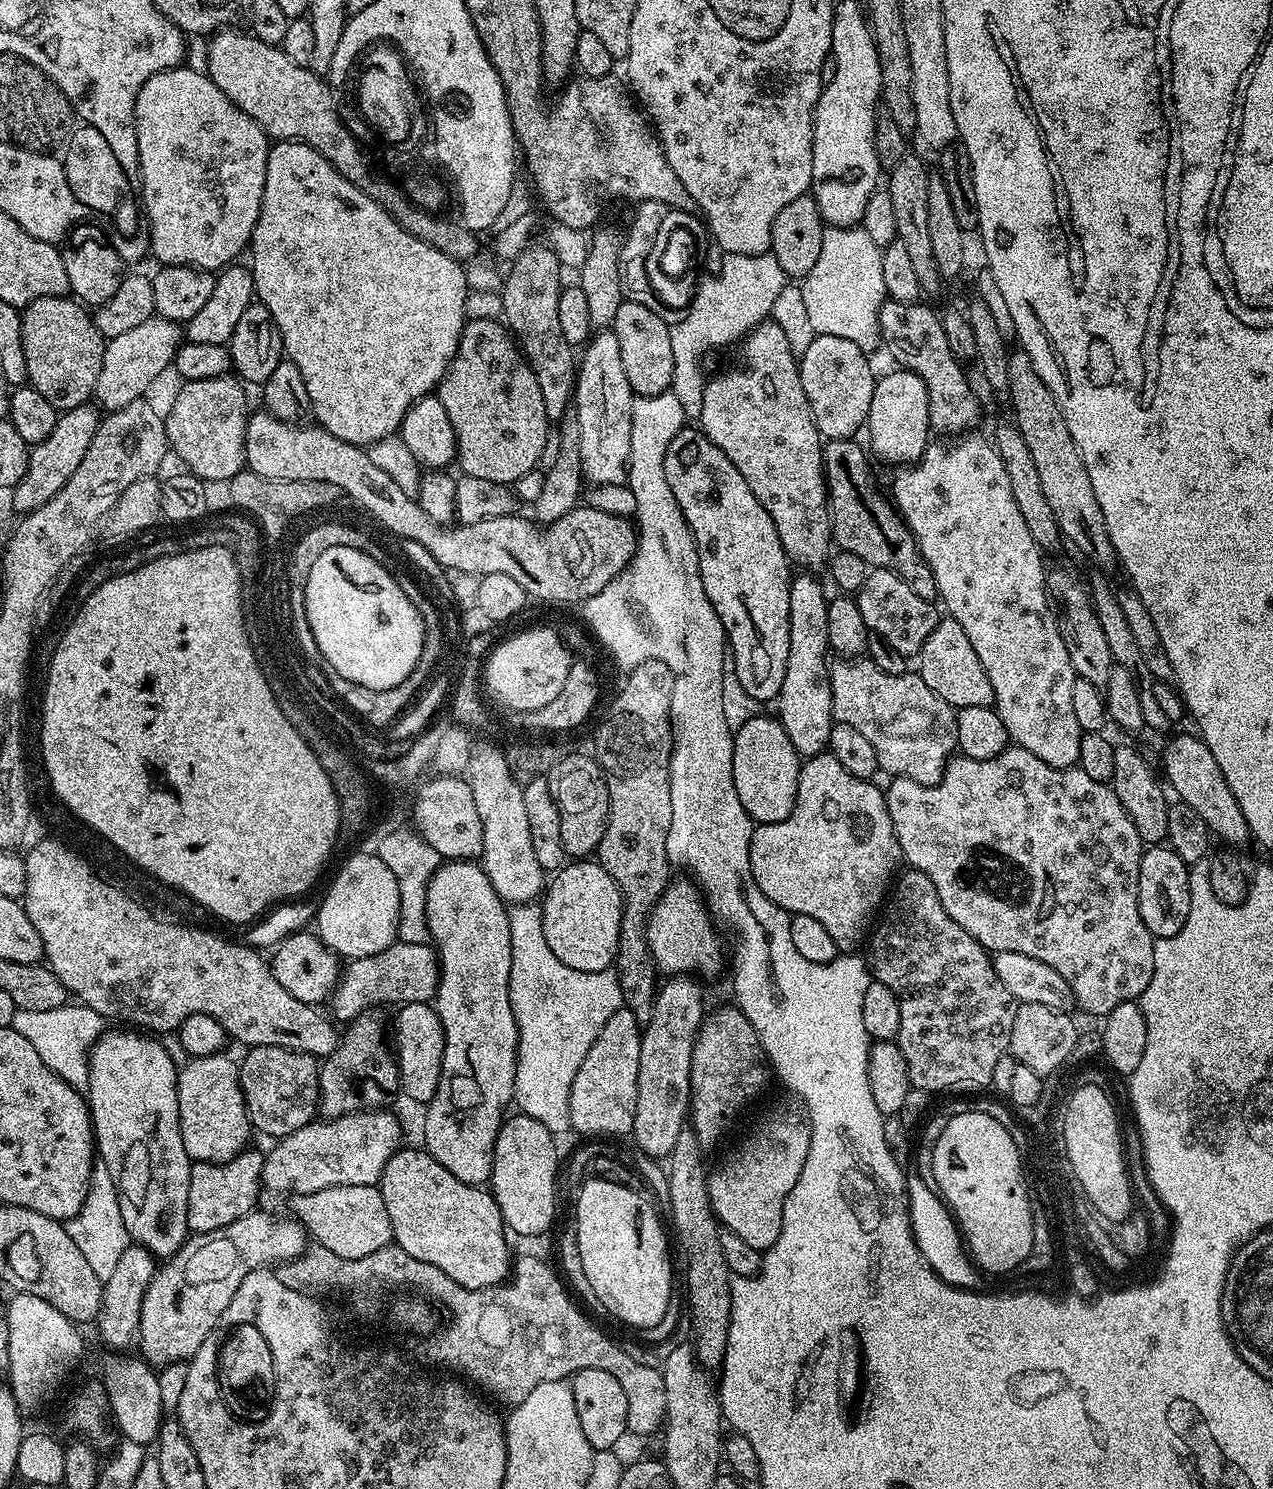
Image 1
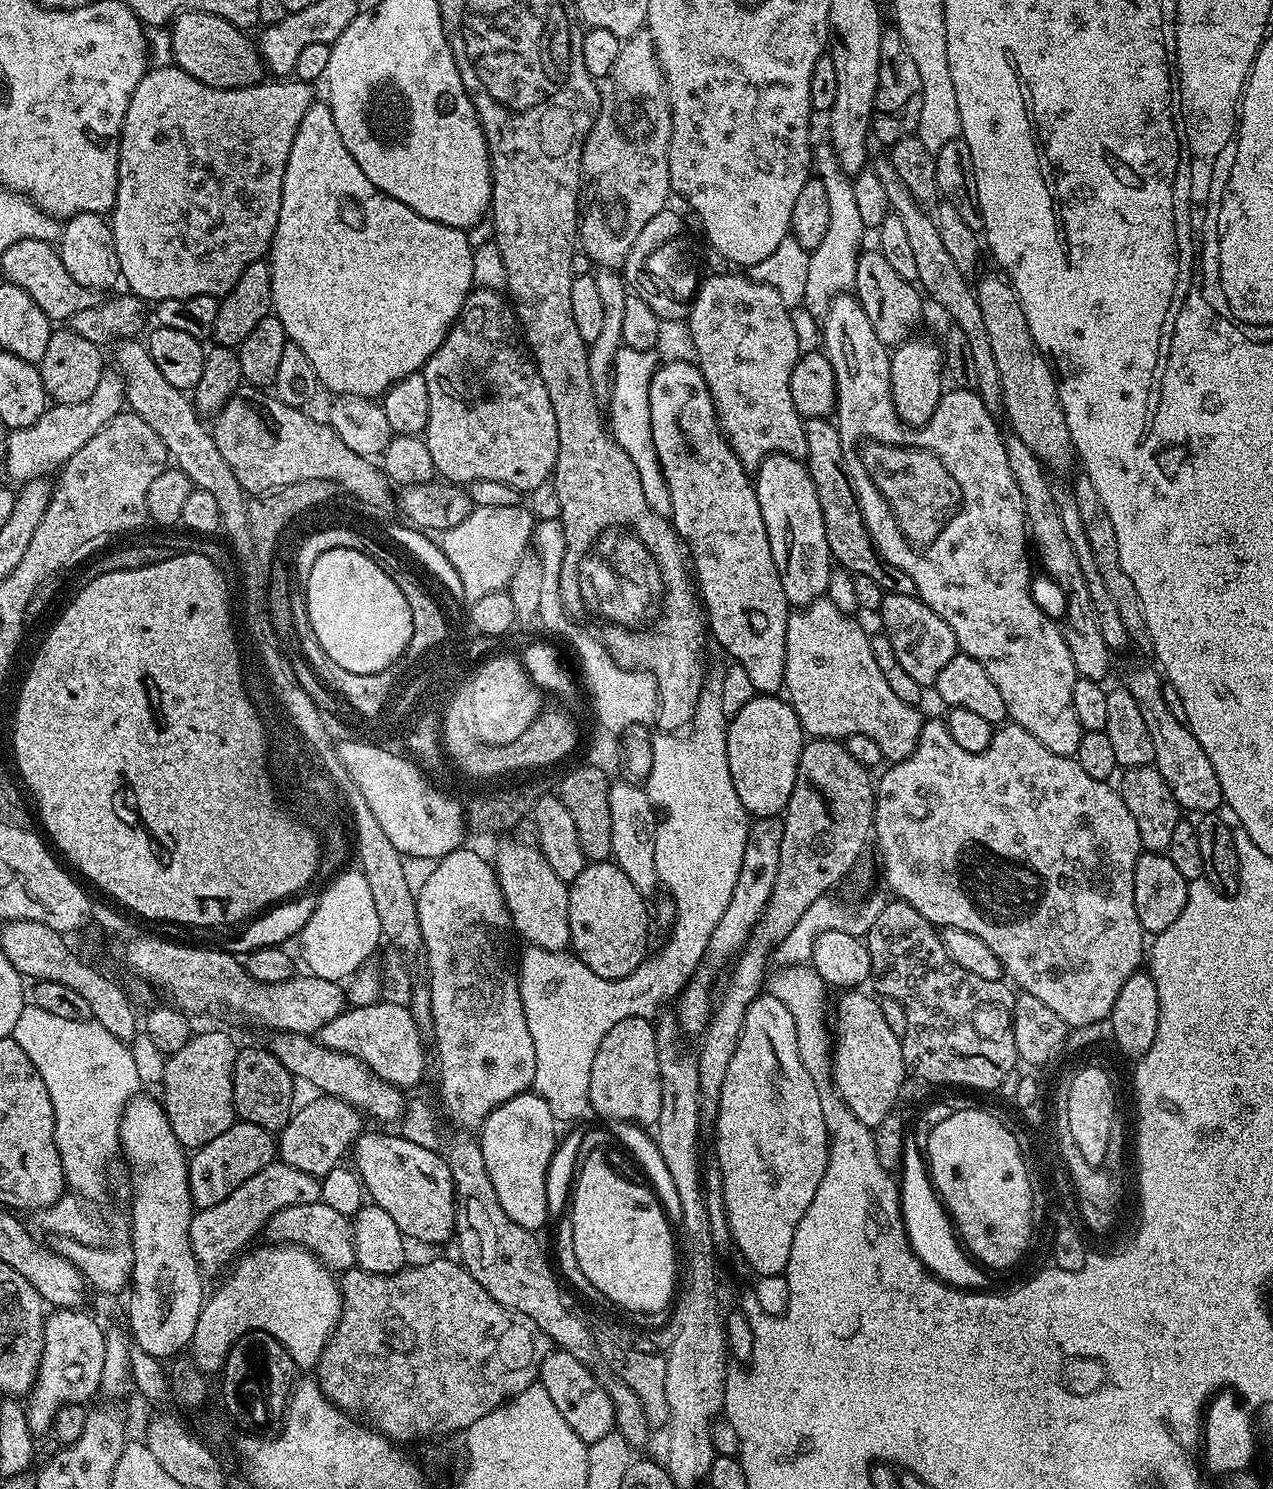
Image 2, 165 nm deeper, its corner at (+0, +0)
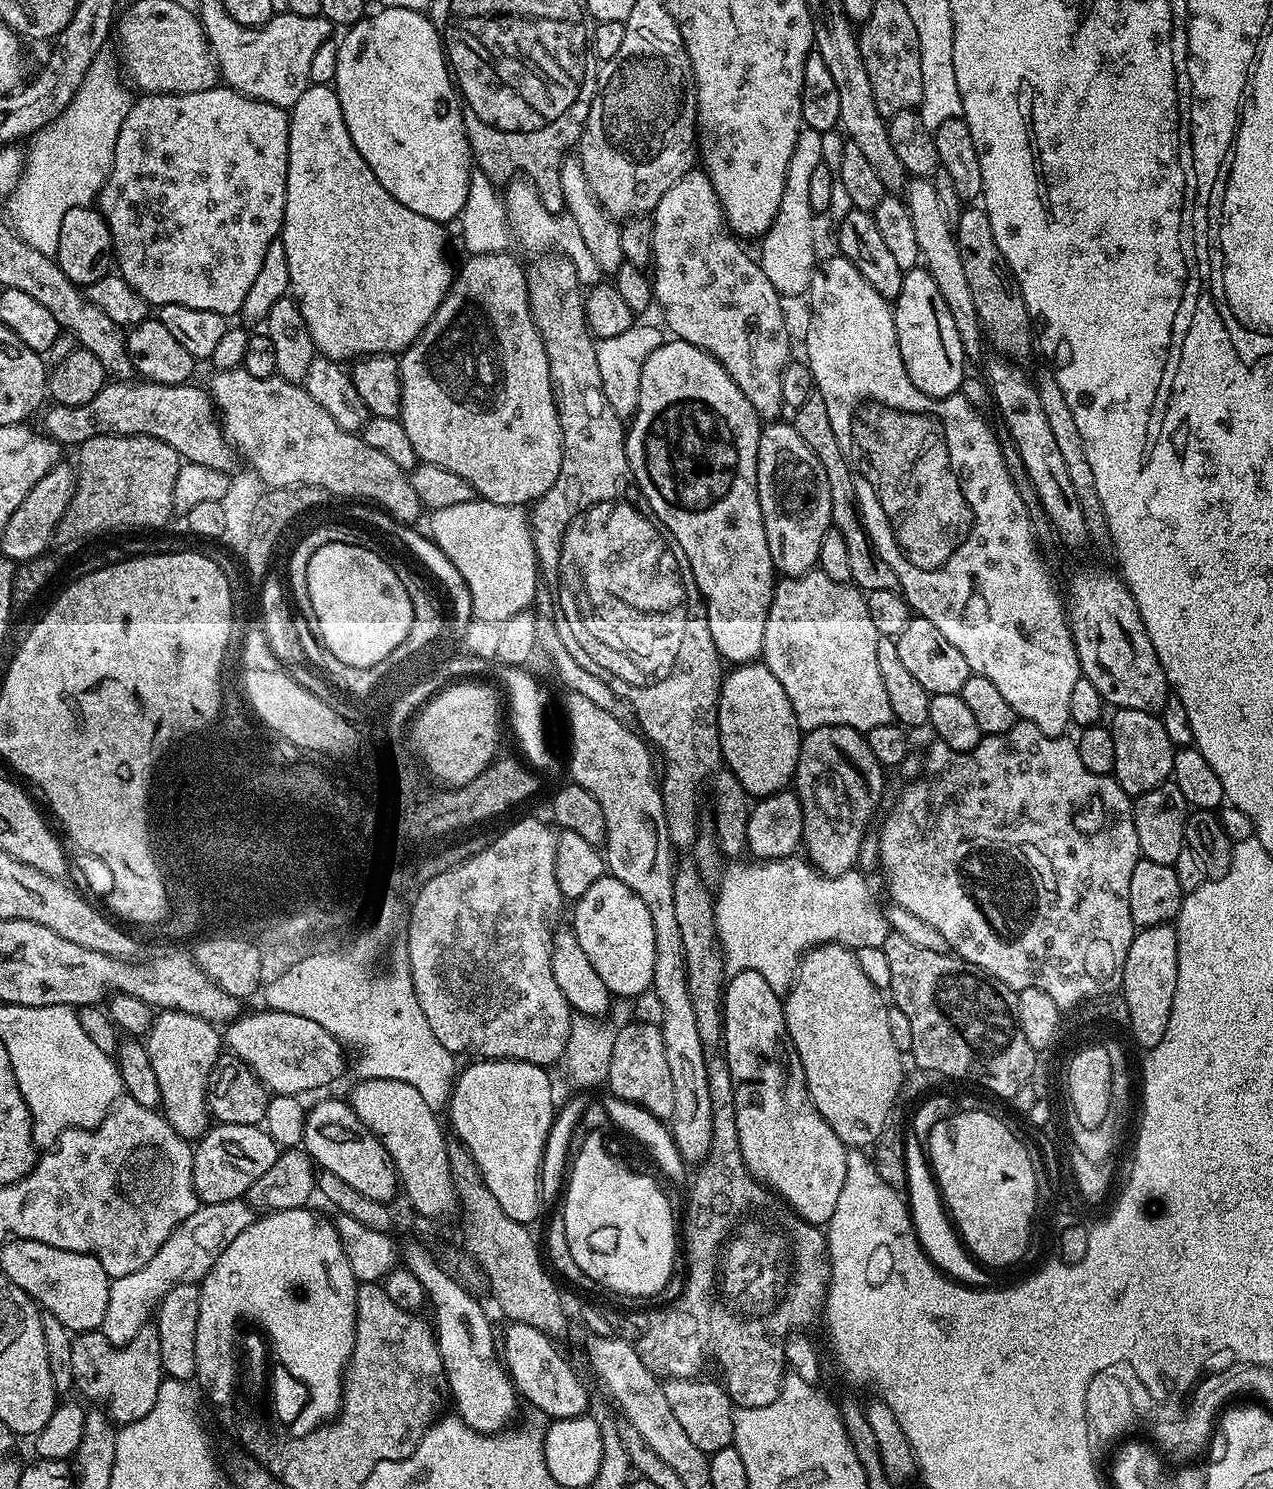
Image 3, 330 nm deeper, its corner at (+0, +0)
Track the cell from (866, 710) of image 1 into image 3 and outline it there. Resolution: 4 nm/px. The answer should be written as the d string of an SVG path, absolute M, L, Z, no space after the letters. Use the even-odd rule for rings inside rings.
M818 570L777 583L766 618L762 663L782 682L801 730L846 726L867 734L874 726L893 723L878 670L880 638L870 622L865 593L851 583L834 582Z

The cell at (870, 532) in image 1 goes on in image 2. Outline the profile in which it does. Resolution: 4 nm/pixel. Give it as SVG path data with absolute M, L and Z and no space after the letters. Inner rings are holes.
M828 418L805 420L806 446L808 454L806 463L810 476L814 478L814 488L818 490L818 504L822 506L822 522L826 522L826 542L830 546L833 561L845 568L853 576L874 578L885 593L916 595L916 587L903 570L898 570L890 562L882 559L876 545L872 543L872 535L864 525L864 516L860 512L860 503L856 501L856 492L852 489L852 480L846 470L846 458L842 454L842 438L838 434L835 423Z

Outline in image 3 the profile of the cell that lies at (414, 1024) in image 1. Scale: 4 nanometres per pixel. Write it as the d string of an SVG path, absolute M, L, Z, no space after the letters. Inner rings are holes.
M263 1011L238 1016L223 1029L222 1040L231 1055L254 1070L269 1093L299 1097L334 1083L343 1074L345 1045L322 1030L318 1022L298 1014Z

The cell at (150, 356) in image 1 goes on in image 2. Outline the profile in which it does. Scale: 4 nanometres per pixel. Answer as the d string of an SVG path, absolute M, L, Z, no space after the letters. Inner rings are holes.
M108 370L98 378L98 386L94 389L94 394L86 398L86 402L56 404L49 407L42 418L34 422L34 426L11 429L8 433L8 445L2 453L9 478L16 480L15 482L23 482L48 474L44 472L51 468L59 469L67 460L74 458L74 454L78 454L78 450L82 450L82 446L86 446L86 442L90 442L90 438L94 438L98 430L105 428L110 418L120 413L125 404L124 380L119 372Z

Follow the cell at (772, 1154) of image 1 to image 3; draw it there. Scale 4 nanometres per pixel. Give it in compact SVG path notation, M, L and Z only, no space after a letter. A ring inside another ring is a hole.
M743 970L741 973L727 977L724 986L722 1013L724 1019L724 1043L722 1045L722 1051L728 1057L728 1069L732 1075L732 1080L736 1083L738 1146L742 1150L744 1165L748 1167L753 1178L760 1184L763 1184L769 1192L776 1193L797 1216L817 1226L827 1225L828 1220L834 1214L834 1206L838 1206L838 1197L842 1194L842 1182L846 1182L846 1158L848 1157L849 1149L840 1141L838 1134L834 1134L834 1130L830 1130L826 1118L822 1118L822 1114L818 1114L818 1110L810 1098L808 1087L806 1086L806 1074L802 1070L802 1062L798 1058L798 1054L792 1045L790 1034L786 1030L782 996L770 988L770 983L766 982L766 979L757 970Z

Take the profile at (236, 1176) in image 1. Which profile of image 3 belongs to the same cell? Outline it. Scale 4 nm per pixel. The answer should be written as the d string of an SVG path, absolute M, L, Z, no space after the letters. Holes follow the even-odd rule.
M221 1123L209 1127L192 1154L196 1196L201 1204L217 1204L247 1197L250 1186L254 1186L254 1182L258 1182L258 1178L262 1178L262 1174L274 1166L277 1155L278 1145L263 1127Z

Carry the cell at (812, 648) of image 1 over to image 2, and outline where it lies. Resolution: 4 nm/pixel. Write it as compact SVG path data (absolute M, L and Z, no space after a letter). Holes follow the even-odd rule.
M775 452L755 469L754 483L758 510L762 510L762 522L766 522L766 534L770 538L770 554L774 554L782 578L782 590L786 590L786 598L793 609L804 608L827 593L834 567L814 478L801 457Z

